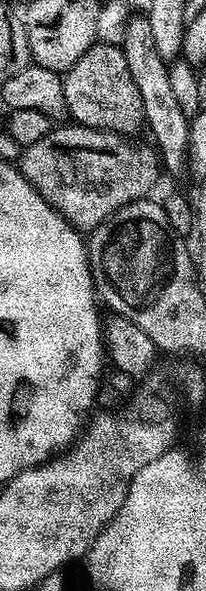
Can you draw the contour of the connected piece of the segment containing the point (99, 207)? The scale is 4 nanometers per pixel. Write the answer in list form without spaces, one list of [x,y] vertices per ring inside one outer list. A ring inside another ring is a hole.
[[[64,123],[50,130],[46,139],[38,139],[38,143],[23,146],[18,168],[20,174],[40,192],[42,199],[46,199],[46,203],[65,217],[75,229],[91,231],[97,229],[107,217],[114,216],[123,205],[147,198],[156,176],[162,173],[157,154],[151,148],[135,149],[124,141],[127,140],[121,134],[108,133],[105,129]]]

